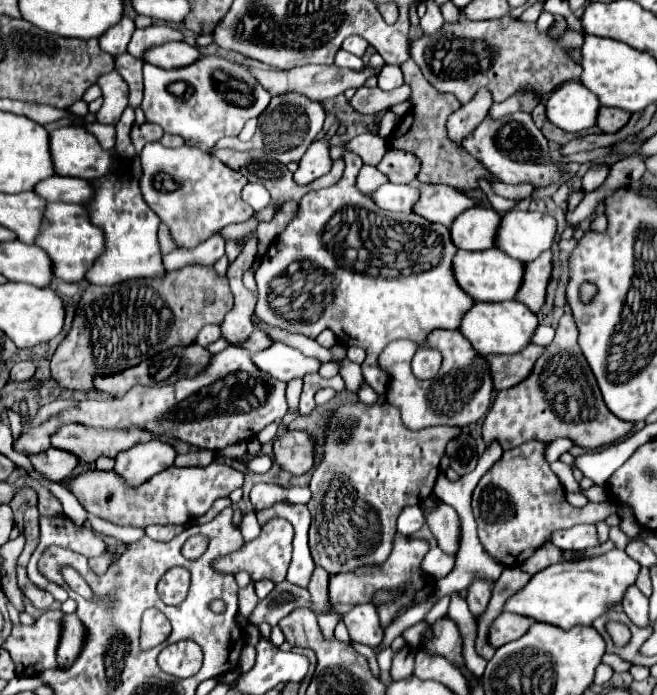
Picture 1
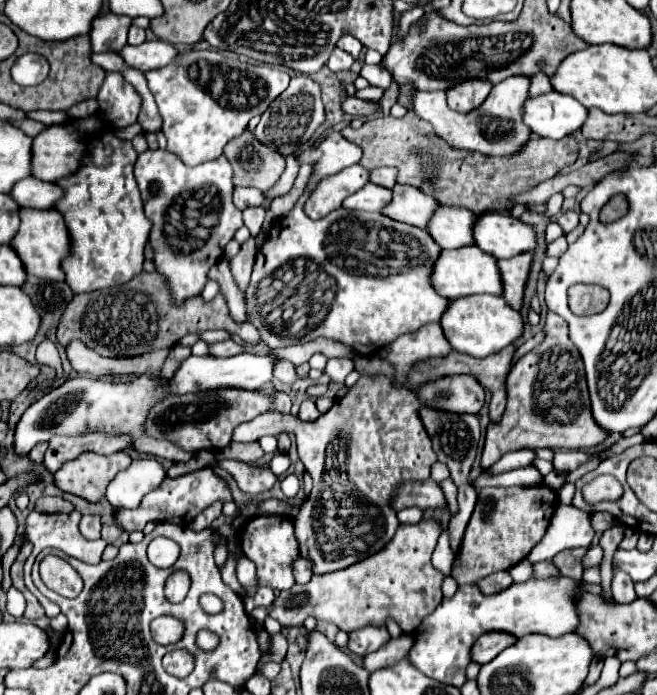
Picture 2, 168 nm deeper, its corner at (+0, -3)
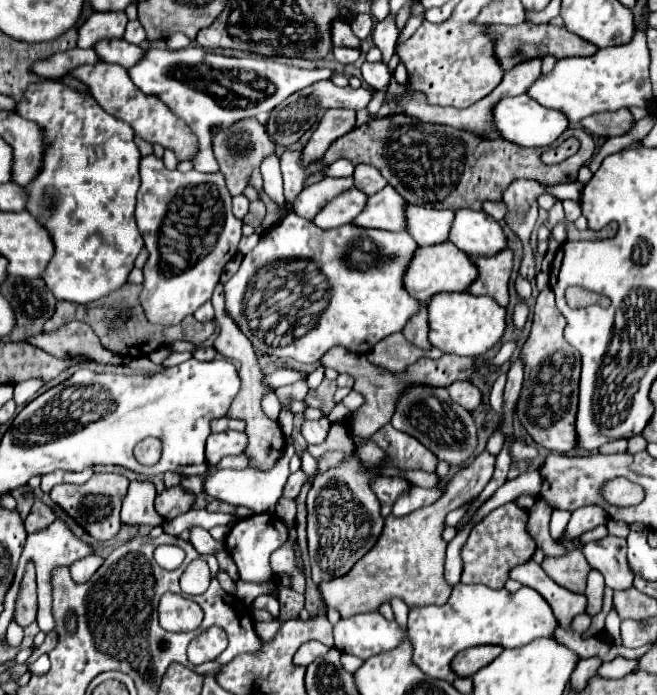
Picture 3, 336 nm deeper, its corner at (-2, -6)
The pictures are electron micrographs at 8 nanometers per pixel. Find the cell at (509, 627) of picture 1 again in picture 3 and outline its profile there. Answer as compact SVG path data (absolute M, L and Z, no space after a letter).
M485 644L473 646L457 654L457 658L453 660L453 670L457 672L457 676L473 676L477 670L491 664L501 652L503 652L501 646L485 646Z

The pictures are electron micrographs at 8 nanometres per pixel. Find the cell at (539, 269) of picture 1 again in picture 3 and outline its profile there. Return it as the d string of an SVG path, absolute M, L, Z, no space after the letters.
M505 248L493 258L477 258L477 268L481 274L477 282L469 288L475 296L491 296L501 306L509 304L509 278L513 272L513 250Z

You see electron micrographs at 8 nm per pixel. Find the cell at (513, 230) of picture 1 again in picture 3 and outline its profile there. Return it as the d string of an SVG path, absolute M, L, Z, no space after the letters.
M457 210L449 240L473 258L495 256L507 248L507 236L497 220L485 212Z

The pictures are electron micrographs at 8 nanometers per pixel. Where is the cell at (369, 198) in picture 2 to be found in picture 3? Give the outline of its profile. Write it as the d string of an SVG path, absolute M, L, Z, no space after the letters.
M353 188L349 190L349 194L341 194L341 198L333 198L333 202L329 202L329 206L325 206L321 214L317 214L313 224L317 224L323 230L349 224L367 206L367 198L369 196L365 192Z

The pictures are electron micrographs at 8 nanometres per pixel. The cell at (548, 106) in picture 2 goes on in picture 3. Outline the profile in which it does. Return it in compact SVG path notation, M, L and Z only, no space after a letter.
M527 94L515 98L503 98L495 106L493 114L501 136L519 146L551 146L569 128L569 118L561 110L549 110L541 106L537 100L529 98Z

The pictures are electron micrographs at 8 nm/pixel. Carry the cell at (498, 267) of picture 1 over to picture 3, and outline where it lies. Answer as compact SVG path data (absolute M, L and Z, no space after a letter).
M443 242L437 246L423 246L413 256L413 264L409 264L409 274L405 274L405 288L419 302L427 304L439 292L467 292L467 288L477 280L477 264L471 256L459 250L451 242Z

